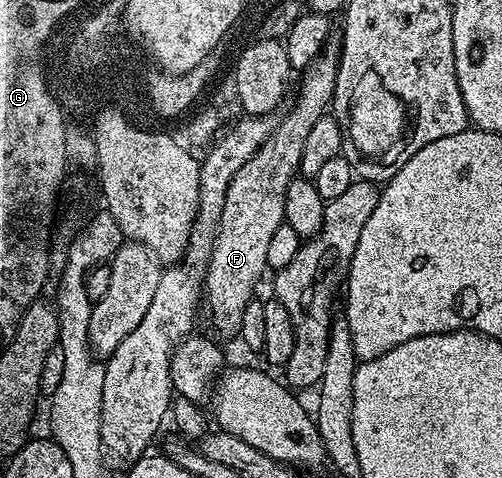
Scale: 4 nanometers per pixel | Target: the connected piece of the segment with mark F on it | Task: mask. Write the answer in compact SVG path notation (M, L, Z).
M337 39L326 41L322 53L304 69L298 97L286 117L271 127L270 136L262 143L260 150L256 150L256 154L252 154L252 158L248 158L248 162L236 170L228 186L204 285L204 304L210 307L210 320L215 330L226 336L233 337L237 333L244 318L244 306L255 299L257 292L254 291L262 275L267 275L268 246L272 246L272 237L286 218L284 194L288 194L288 186L299 175L304 142L308 142L312 126L316 126L316 121L327 115L333 105L341 54L342 45Z

